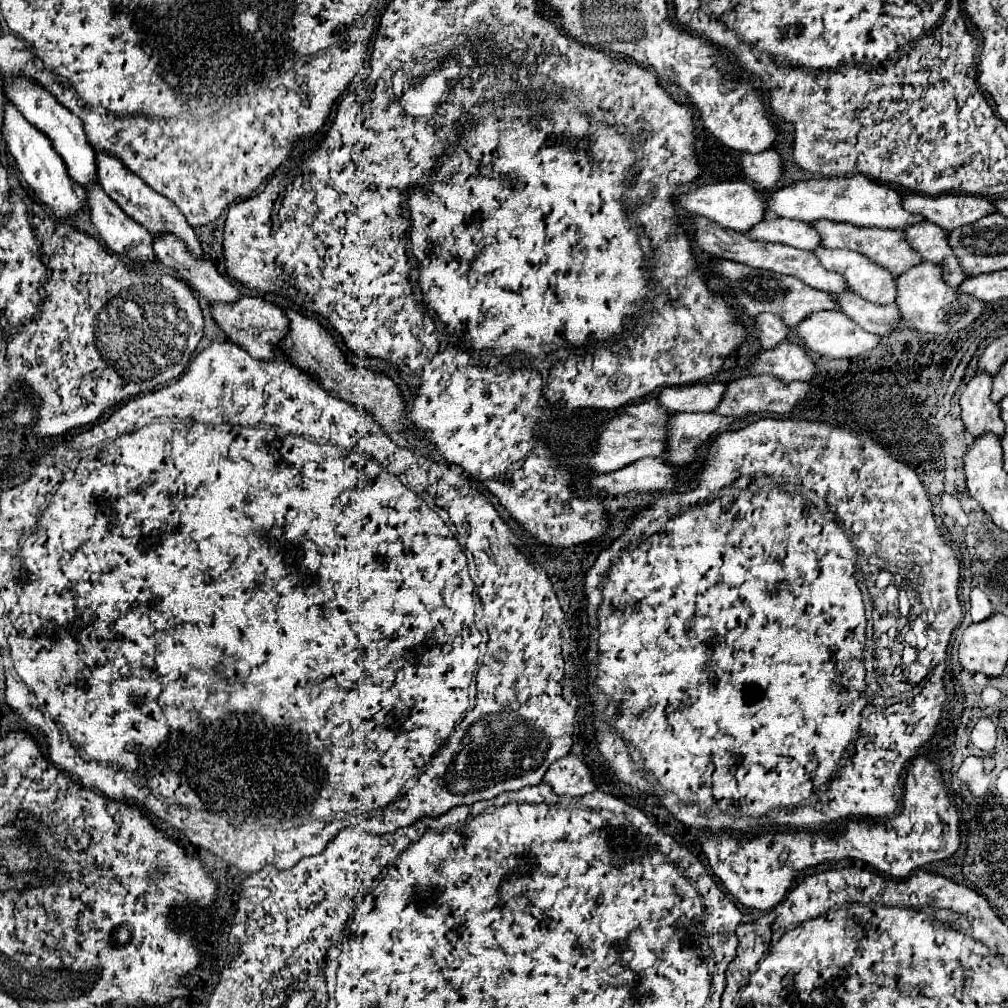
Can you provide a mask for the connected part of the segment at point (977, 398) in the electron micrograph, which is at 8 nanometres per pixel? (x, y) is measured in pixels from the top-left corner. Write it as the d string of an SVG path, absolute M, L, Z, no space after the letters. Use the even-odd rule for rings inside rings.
M982 372L976 374L966 384L966 390L960 396L960 406L962 406L962 422L964 428L974 436L980 438L982 434L996 434L1002 438L1004 434L1004 422L1000 418L1000 408L990 400L992 392L992 376Z

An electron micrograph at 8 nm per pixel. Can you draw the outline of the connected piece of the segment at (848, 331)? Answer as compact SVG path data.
M818 312L812 314L810 318L806 318L804 322L800 322L796 326L798 336L806 342L806 346L822 356L830 356L830 358L854 358L854 356L862 356L870 350L874 350L880 344L880 336L866 332L862 326L858 326L854 320L846 318L846 314L842 312Z

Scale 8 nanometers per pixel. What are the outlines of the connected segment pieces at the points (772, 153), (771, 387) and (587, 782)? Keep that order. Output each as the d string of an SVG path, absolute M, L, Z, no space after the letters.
M768 150L762 154L742 154L742 168L746 176L758 182L764 190L772 190L780 180L784 166L782 156L776 150Z
M758 374L758 376L746 376L736 382L732 382L718 406L716 414L722 416L744 416L744 414L760 414L760 412L772 412L778 416L790 414L806 396L810 394L810 384L806 382L782 382L780 378L772 374Z
M568 754L562 760L556 760L548 768L544 782L550 784L556 794L562 794L562 796L582 796L596 790L590 768L574 754Z

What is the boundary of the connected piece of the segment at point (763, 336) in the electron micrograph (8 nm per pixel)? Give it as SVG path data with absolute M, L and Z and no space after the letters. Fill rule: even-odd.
M760 314L760 316L756 316L754 330L756 330L756 334L760 336L762 348L778 346L778 344L780 344L782 340L786 340L788 334L790 334L790 328L788 328L788 326L782 322L782 318L776 316L776 314Z

